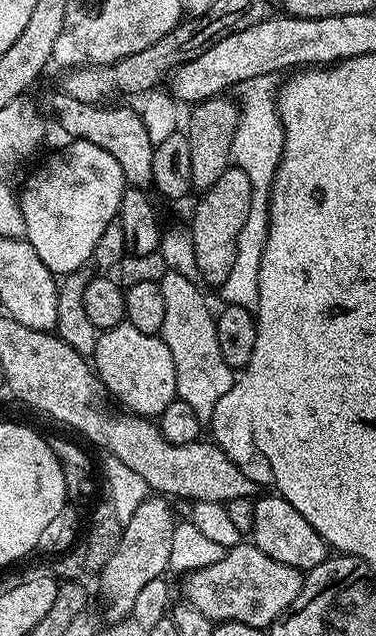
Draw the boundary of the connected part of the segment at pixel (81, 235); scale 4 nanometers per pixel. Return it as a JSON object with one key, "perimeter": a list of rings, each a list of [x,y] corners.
{"perimeter":[[[72,138],[67,144],[69,145],[63,151],[63,159],[59,155],[53,156],[40,171],[35,171],[28,177],[23,192],[20,190],[17,195],[19,208],[25,217],[25,238],[33,245],[37,257],[45,261],[45,265],[56,277],[82,271],[92,262],[94,246],[105,227],[117,219],[125,190],[121,167],[105,149],[83,139]]]}

